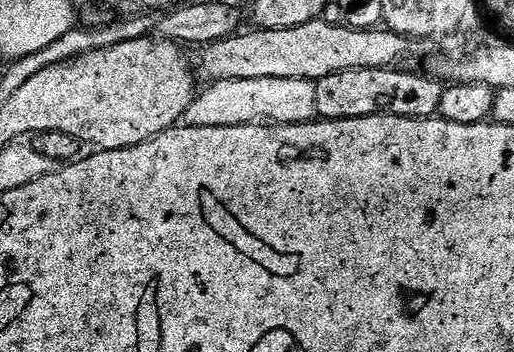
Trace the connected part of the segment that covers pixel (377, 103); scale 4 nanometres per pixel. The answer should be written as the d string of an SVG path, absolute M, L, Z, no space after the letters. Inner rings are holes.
M379 67L378 69L346 69L346 73L330 73L330 77L322 77L315 80L318 89L318 116L320 119L330 121L342 121L343 119L357 119L358 117L374 117L375 115L393 115L394 117L410 117L411 119L430 119L439 112L442 105L442 95L445 84L441 80L427 74L419 75L416 71L404 71L408 69L397 69L395 67Z

